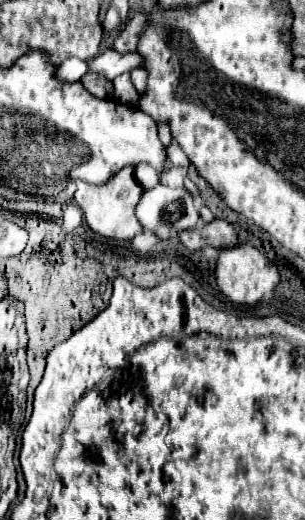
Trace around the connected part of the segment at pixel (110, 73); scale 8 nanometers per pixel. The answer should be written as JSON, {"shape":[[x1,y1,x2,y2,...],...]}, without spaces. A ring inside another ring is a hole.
{"shape":[[108,49,108,51,100,53,96,59,88,61,88,67,90,67,90,71,104,73,108,79,116,79,118,75,140,67,140,61,142,59,138,57,138,53,120,55,120,53,114,53,112,49]]}

